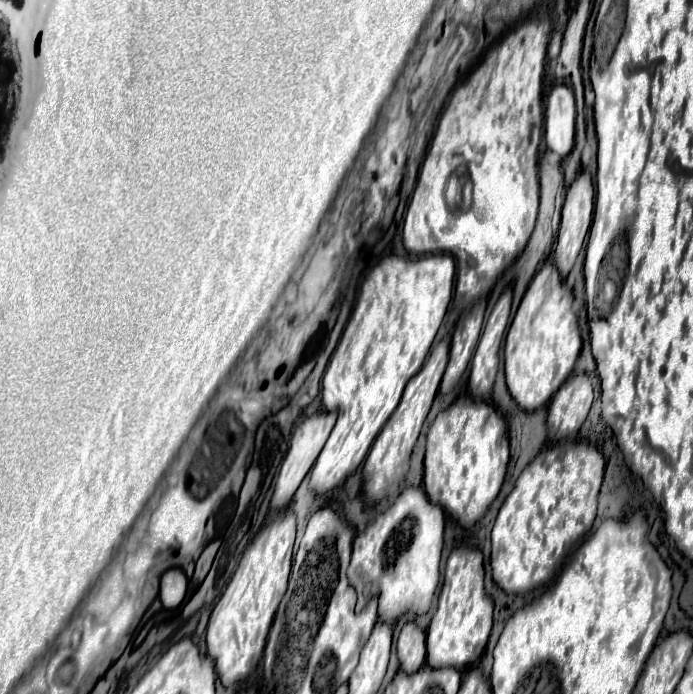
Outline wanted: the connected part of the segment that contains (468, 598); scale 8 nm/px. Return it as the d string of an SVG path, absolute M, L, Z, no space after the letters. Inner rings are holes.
M456 547L448 555L438 607L426 631L426 663L434 669L466 669L470 663L478 661L488 643L488 635L492 629L492 613L494 599L484 589L482 553L472 547Z

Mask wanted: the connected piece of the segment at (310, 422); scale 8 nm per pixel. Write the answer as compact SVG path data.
M320 409L320 411L316 411L314 415L306 417L306 419L292 431L290 449L288 449L288 453L286 453L282 465L280 465L280 471L278 471L278 477L276 477L274 495L272 495L272 501L270 501L272 513L278 513L280 509L284 509L284 507L290 503L290 499L292 499L292 495L296 493L298 485L302 483L304 475L310 471L310 467L314 465L316 457L320 455L320 451L322 451L322 447L324 447L328 435L330 435L334 423L336 423L336 411L324 411L324 409Z

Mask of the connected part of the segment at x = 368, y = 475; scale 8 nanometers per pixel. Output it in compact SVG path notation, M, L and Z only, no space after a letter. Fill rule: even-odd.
M448 337L438 341L436 345L432 345L430 353L428 353L428 361L424 361L420 373L416 373L416 377L412 377L412 381L408 381L400 405L396 407L396 413L392 413L392 417L388 419L388 425L384 425L384 429L380 431L380 437L376 437L366 463L364 463L364 493L366 493L366 503L374 503L386 495L394 495L398 493L398 481L406 475L408 471L408 459L412 453L412 447L418 439L418 433L422 429L422 423L430 411L432 399L438 391L442 373L446 369L448 363L448 351L450 351L450 341Z

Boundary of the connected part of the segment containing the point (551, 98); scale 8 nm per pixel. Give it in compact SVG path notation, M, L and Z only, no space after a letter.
M556 85L546 97L546 113L544 113L544 137L548 147L566 157L574 145L574 119L576 105L574 93L566 85Z

